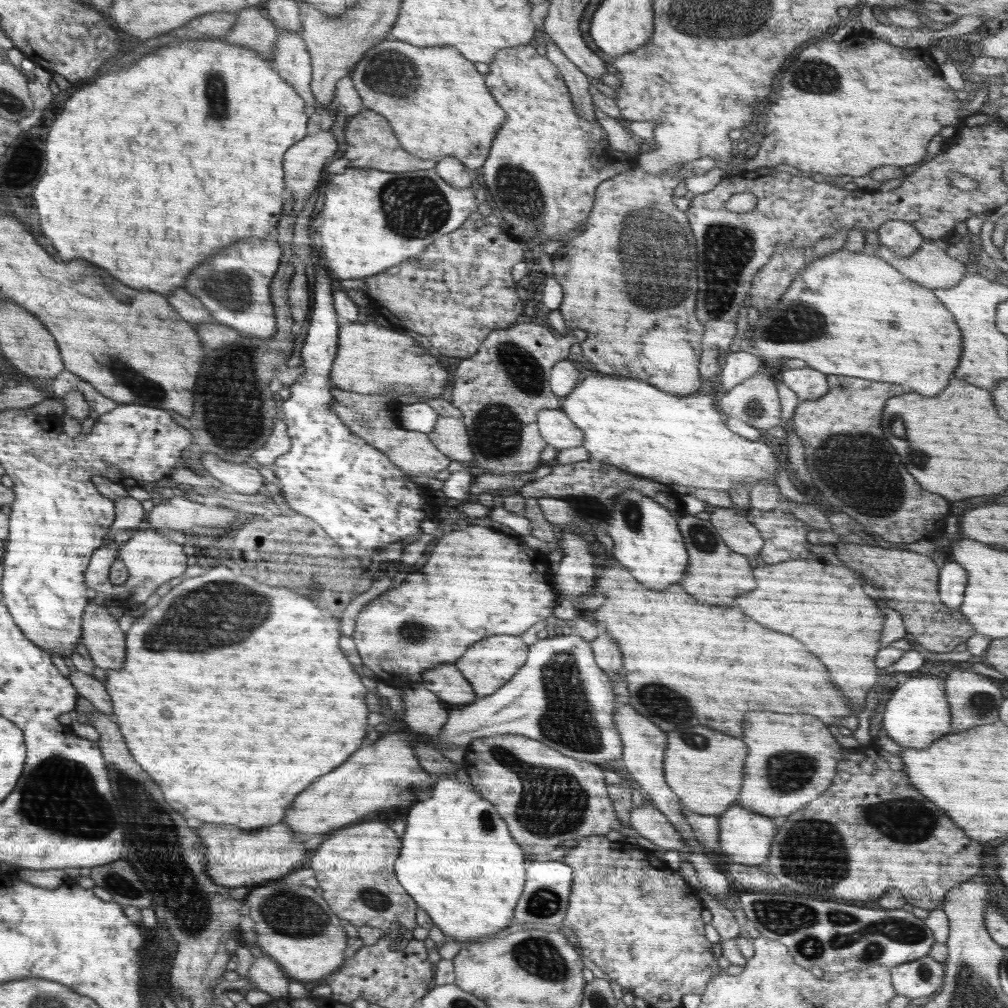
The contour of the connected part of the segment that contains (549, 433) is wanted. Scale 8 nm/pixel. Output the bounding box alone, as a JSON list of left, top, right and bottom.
[537,410,583,451]

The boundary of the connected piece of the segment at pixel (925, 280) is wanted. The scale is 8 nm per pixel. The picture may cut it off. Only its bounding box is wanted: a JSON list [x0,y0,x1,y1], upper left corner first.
[877,239,967,291]

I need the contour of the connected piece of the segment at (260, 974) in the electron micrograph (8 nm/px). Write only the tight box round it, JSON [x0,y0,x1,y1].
[248,956,291,1000]

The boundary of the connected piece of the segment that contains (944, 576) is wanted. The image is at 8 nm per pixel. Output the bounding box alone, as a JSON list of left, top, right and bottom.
[938,559,967,610]

